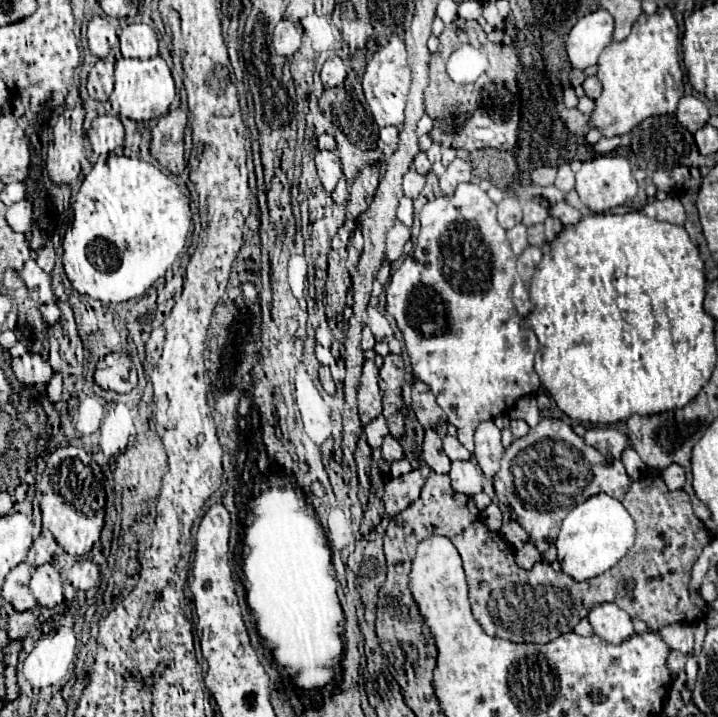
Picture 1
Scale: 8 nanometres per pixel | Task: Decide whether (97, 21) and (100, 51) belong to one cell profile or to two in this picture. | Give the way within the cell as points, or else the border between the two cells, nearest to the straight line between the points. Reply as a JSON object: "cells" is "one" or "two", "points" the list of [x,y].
{"cells":"one","points":[[100,36]]}

